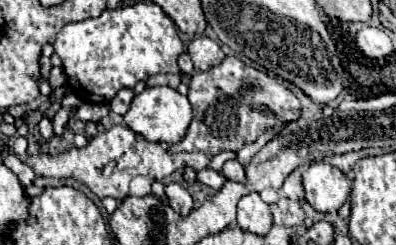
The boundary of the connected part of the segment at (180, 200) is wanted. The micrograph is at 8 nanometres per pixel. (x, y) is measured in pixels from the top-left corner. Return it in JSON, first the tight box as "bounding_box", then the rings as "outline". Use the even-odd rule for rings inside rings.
{"bounding_box":[165,182,193,216],"outline":[[[171,182],[165,186],[165,192],[169,196],[169,206],[179,212],[181,216],[189,216],[189,212],[193,210],[193,198],[191,194],[185,190],[183,184],[177,184],[177,182]]]}

